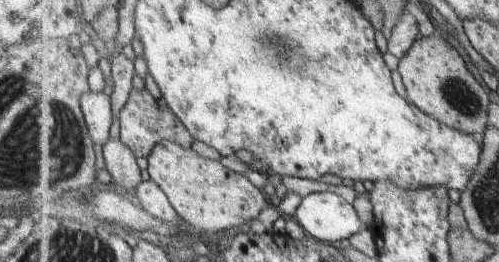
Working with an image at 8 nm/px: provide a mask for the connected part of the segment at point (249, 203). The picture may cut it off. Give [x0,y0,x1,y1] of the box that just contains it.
[147,139,268,234]

